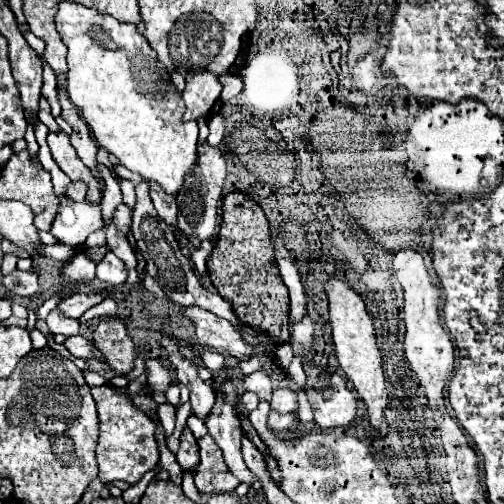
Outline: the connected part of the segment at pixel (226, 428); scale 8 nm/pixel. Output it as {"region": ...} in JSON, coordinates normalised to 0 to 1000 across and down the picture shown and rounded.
{"region":[[[444,762],[429,786],[429,802],[409,833],[413,861],[429,873],[433,889],[444,901],[444,917],[452,933],[484,960],[500,964],[504,948],[492,925],[484,925],[480,893],[476,893],[476,833],[468,817],[468,774],[460,762]]]}

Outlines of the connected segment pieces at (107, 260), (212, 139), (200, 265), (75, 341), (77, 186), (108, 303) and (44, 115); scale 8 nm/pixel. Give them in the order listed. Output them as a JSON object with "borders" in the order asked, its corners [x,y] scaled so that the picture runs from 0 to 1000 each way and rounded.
{"borders":[[[[210,500],[202,520],[190,528],[190,552],[198,560],[214,560],[222,567],[238,567],[238,563],[250,560],[250,548],[254,548],[254,540],[250,540],[246,524],[222,500]]],[[[437,226],[421,230],[417,242],[413,242],[413,254],[417,254],[417,266],[413,266],[413,278],[409,282],[417,290],[433,290],[437,278],[440,278],[440,270],[444,270],[444,234]]],[[[393,494],[385,500],[383,506],[377,508],[379,520],[397,546],[407,544],[411,540],[411,516],[415,512],[417,502],[405,494]]],[[[139,667],[139,671],[131,671],[131,679],[127,679],[127,687],[131,687],[131,694],[147,706],[147,710],[202,710],[198,706],[198,698],[183,687],[183,679],[179,675],[171,675],[171,671],[163,671],[163,667]]],[[[143,361],[139,373],[131,377],[131,389],[143,393],[143,397],[151,397],[151,401],[163,401],[167,385],[171,385],[171,369],[163,361]]],[[[208,591],[198,603],[183,609],[167,621],[167,627],[159,631],[159,639],[171,639],[185,631],[208,629],[230,625],[234,615],[234,605],[230,597],[222,591]]],[[[79,190],[79,222],[75,222],[75,238],[87,242],[87,246],[95,250],[99,262],[103,262],[103,258],[119,258],[119,250],[111,246],[111,234],[107,234],[103,222],[99,222],[99,206],[95,206],[95,198],[91,198],[87,190]]]]}

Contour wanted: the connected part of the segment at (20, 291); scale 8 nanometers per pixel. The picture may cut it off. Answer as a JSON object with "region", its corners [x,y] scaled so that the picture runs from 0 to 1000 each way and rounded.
{"region":[[[28,536],[24,544],[8,548],[4,563],[20,583],[32,583],[32,587],[44,587],[44,591],[60,591],[75,579],[75,548],[67,540]]]}

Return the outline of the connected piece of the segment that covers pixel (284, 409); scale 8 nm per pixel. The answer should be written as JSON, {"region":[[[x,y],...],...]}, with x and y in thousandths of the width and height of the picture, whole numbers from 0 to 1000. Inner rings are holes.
{"region":[[[548,770],[540,778],[540,794],[536,794],[536,810],[556,817],[556,821],[571,821],[579,813],[587,813],[587,782],[575,770]]]}

